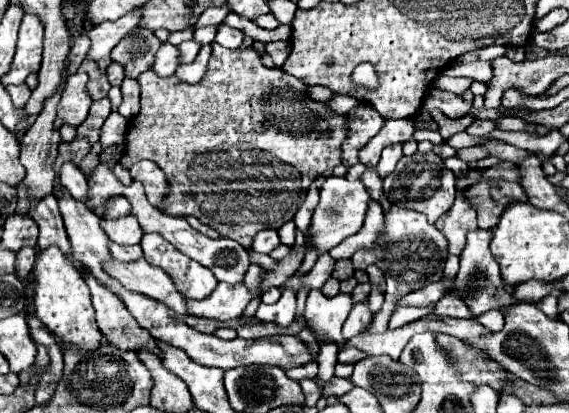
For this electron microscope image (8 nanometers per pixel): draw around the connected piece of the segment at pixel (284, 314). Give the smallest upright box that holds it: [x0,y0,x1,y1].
[255,289,295,327]

